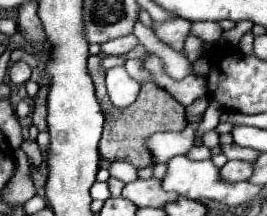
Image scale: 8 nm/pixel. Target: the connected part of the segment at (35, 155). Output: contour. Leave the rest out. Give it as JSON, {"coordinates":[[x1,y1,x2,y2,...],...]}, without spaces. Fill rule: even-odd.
{"coordinates":[[25,142,25,144,23,144,23,152,27,154,27,158,29,158,29,162,33,164,33,168,37,168,37,166,41,164,43,156,41,156,41,150,39,150,37,142]]}

